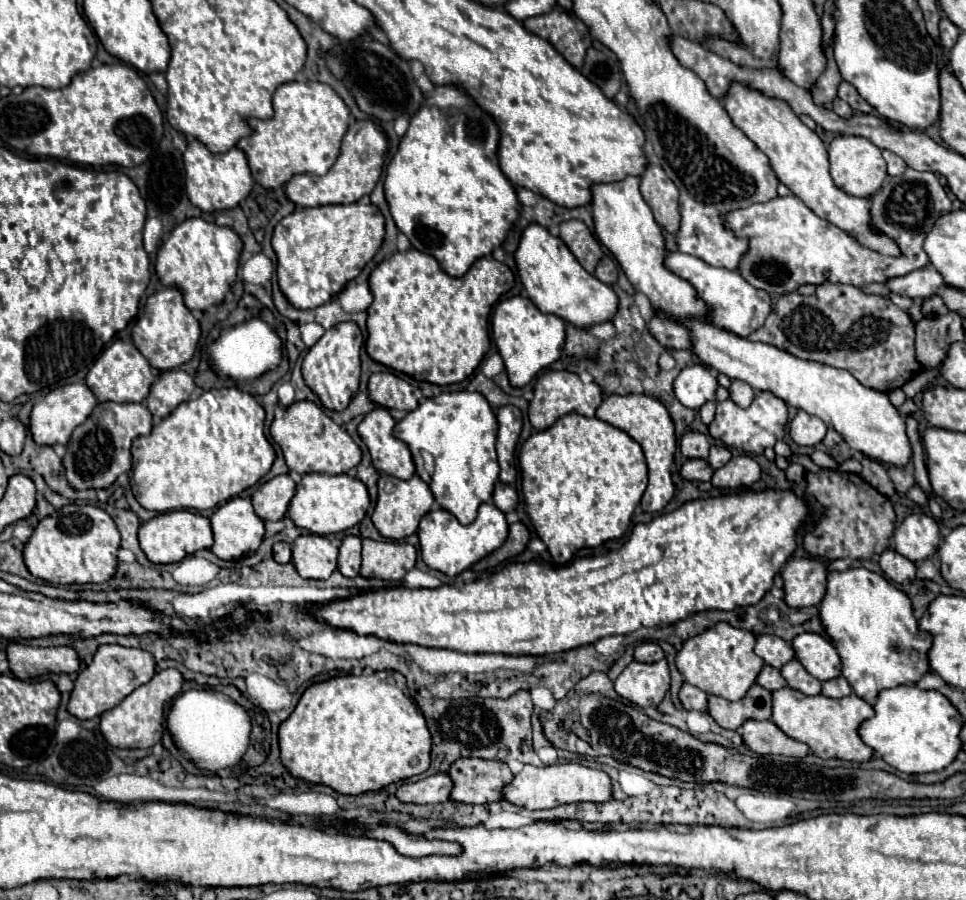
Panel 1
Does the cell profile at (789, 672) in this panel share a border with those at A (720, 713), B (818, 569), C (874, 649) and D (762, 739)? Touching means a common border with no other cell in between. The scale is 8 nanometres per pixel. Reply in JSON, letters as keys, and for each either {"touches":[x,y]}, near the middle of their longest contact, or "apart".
{"A":"apart","B":"apart","C":"apart","D":"apart"}

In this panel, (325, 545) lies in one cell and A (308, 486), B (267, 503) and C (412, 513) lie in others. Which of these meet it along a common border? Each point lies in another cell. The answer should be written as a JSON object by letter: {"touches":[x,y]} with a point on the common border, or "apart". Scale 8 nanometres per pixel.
{"A":{"touches":[320,535]},"B":"apart","C":"apart"}

